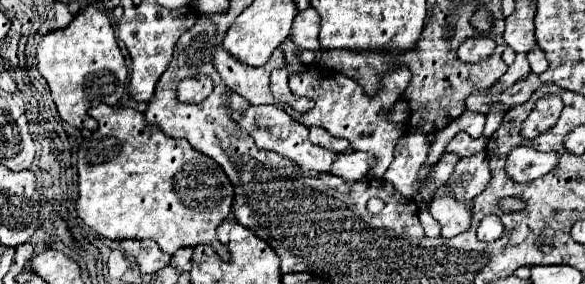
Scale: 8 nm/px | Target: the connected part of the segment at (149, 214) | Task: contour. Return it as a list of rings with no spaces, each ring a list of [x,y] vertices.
[[[97,105],[89,111],[97,119],[99,129],[91,139],[79,147],[79,199],[77,213],[99,235],[107,239],[153,239],[165,253],[173,255],[179,247],[209,245],[215,253],[229,261],[229,251],[217,241],[215,229],[227,219],[233,205],[233,185],[225,171],[207,155],[189,147],[185,139],[173,139],[161,133],[161,129],[147,125],[143,115],[135,109],[113,109],[109,105]]]

